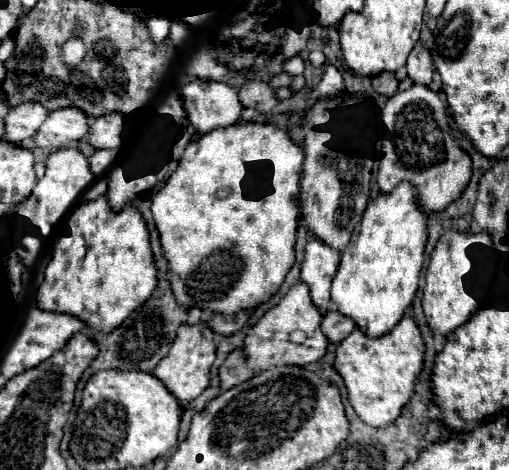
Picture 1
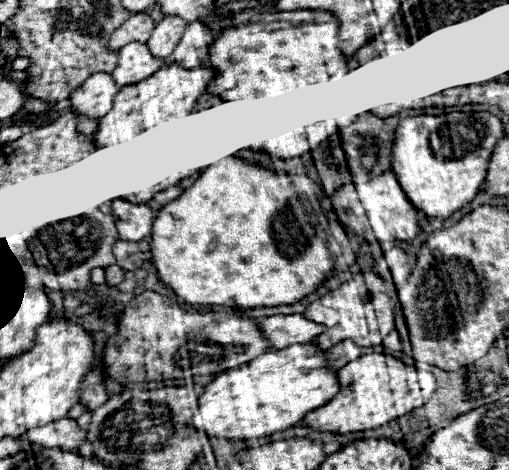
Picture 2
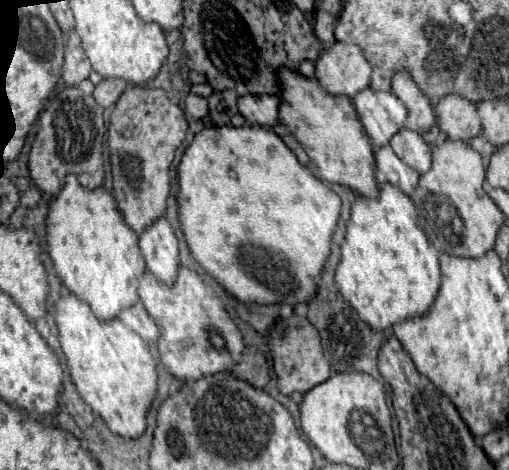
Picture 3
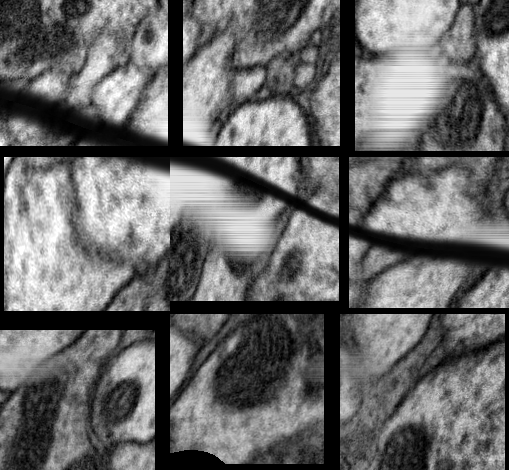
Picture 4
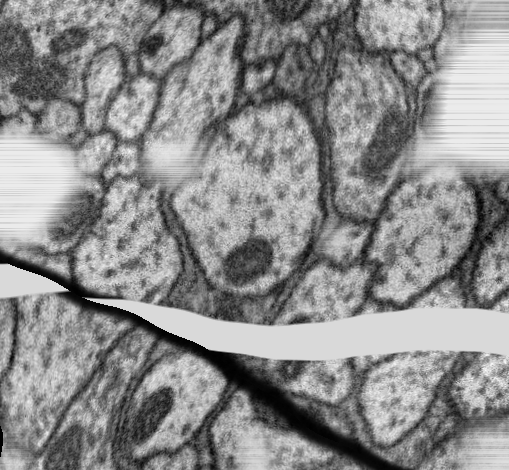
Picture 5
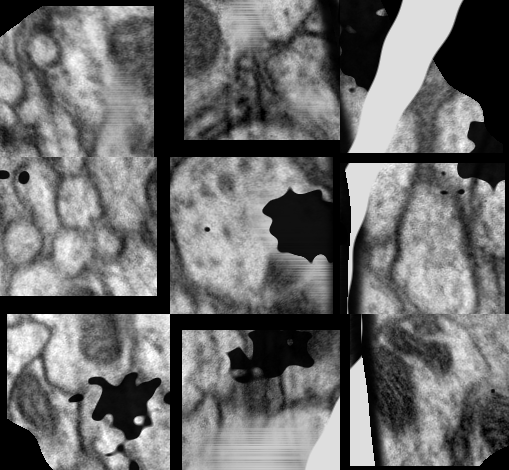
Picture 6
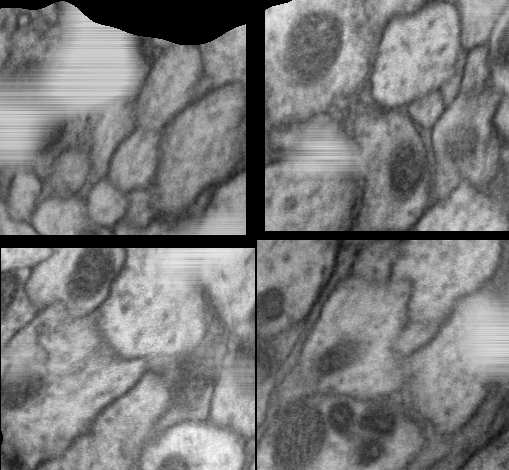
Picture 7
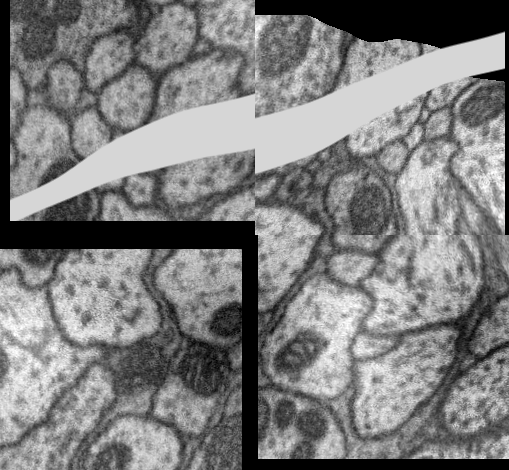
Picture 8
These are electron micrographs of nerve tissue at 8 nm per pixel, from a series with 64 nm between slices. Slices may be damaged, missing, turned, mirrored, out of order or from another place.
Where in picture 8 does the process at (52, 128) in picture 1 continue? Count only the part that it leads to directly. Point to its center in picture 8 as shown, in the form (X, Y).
(65, 83)

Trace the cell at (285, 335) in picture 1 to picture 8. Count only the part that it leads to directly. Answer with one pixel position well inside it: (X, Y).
(307, 351)

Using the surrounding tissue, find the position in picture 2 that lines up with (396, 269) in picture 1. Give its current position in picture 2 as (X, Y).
(275, 403)

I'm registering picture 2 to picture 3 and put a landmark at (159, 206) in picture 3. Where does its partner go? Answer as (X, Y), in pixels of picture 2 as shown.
(236, 330)

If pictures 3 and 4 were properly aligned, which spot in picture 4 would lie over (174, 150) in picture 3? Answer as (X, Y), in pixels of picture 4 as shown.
(317, 123)

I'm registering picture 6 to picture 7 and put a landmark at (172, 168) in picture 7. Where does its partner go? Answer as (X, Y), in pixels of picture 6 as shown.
(112, 183)

